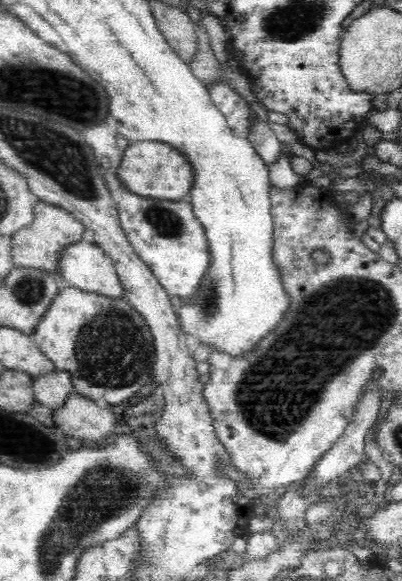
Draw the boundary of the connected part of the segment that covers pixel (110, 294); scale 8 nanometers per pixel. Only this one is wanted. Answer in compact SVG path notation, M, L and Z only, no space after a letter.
M81 241L67 250L61 266L64 285L107 299L124 297L124 285L114 270L113 262L98 247Z

